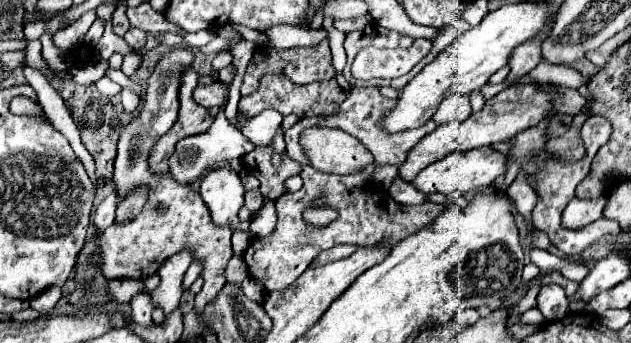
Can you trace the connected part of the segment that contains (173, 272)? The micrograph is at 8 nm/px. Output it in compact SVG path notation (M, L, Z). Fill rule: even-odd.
M186 252L168 258L168 262L164 262L162 266L162 278L158 288L148 292L152 298L152 306L162 308L164 315L168 315L179 306L182 296L182 276L190 266L190 262L192 258Z

